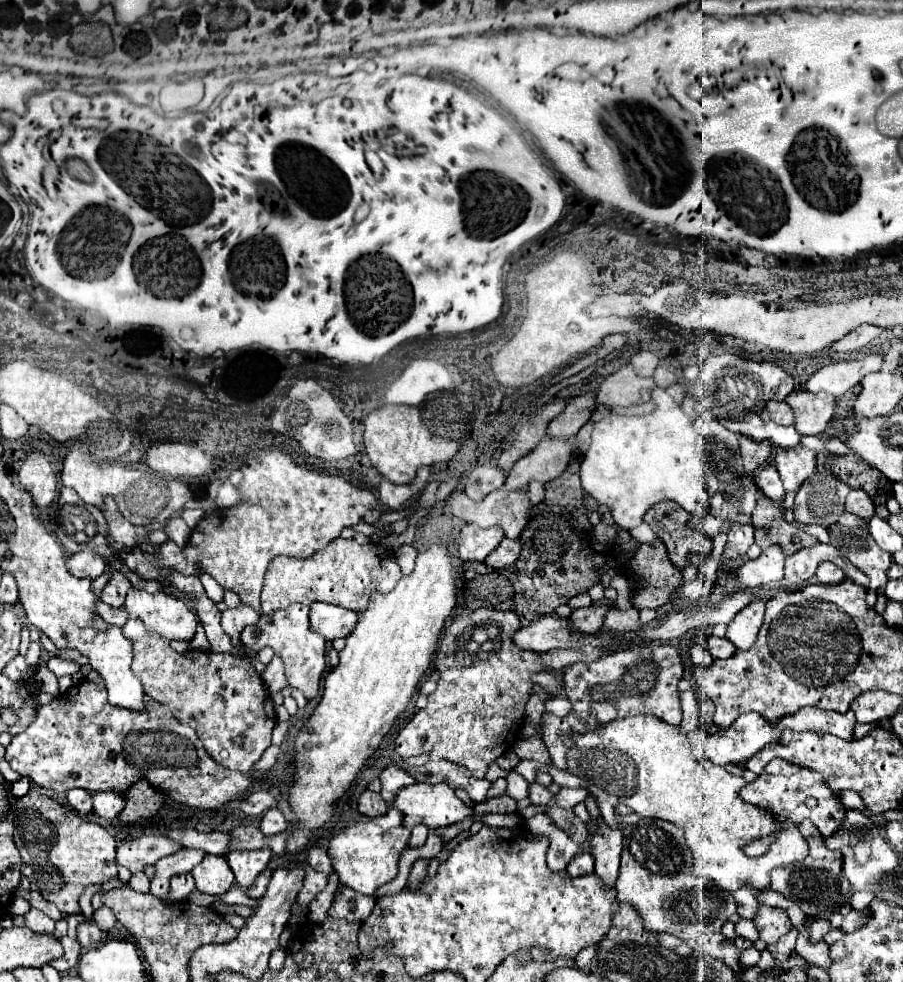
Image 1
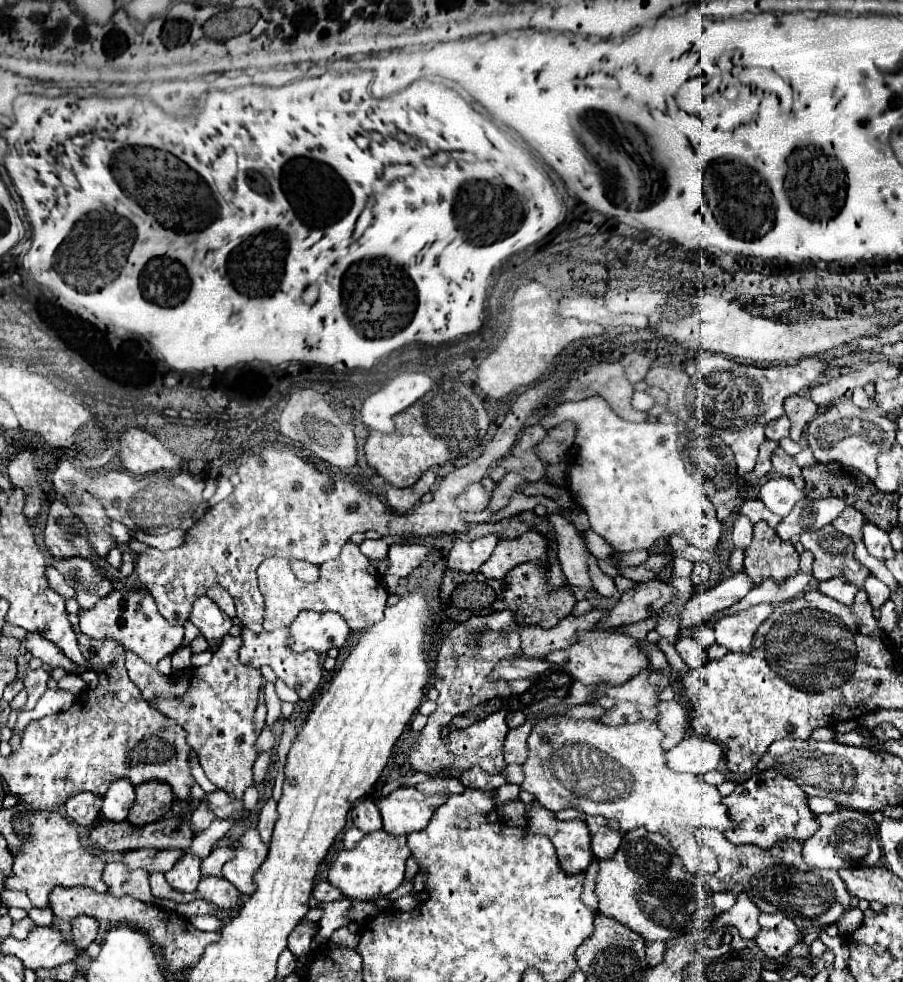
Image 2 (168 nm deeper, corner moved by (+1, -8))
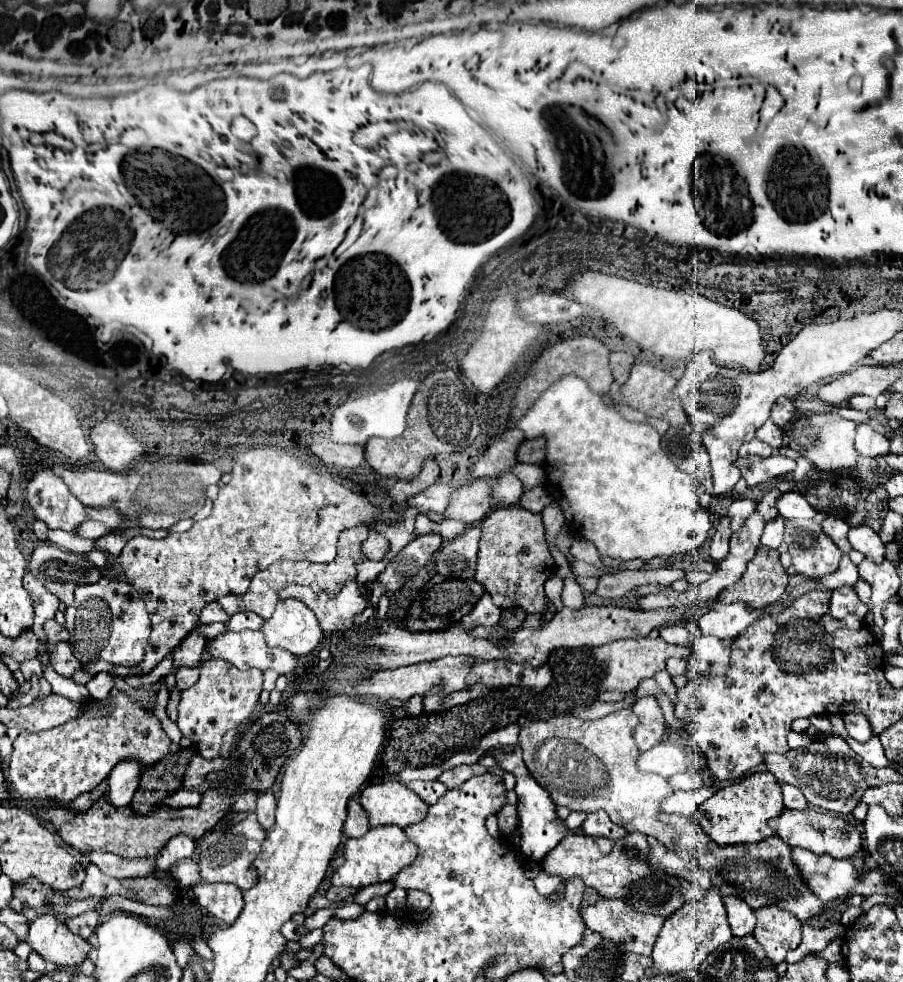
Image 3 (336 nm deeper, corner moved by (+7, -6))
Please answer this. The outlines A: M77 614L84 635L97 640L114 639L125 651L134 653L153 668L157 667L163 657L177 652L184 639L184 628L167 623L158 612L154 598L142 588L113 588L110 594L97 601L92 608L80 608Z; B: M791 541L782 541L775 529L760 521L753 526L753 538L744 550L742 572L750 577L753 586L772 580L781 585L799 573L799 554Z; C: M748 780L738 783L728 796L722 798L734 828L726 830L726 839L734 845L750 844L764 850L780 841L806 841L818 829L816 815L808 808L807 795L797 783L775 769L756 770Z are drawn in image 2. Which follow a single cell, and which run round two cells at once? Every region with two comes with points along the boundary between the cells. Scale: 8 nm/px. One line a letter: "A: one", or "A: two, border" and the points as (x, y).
A: one
B: one
C: one

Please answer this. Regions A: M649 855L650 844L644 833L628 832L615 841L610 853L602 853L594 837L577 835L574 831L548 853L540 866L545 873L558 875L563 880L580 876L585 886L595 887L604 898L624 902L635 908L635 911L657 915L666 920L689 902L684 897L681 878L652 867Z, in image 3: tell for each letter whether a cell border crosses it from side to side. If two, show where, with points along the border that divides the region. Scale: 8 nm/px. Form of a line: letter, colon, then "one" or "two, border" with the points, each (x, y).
A: one

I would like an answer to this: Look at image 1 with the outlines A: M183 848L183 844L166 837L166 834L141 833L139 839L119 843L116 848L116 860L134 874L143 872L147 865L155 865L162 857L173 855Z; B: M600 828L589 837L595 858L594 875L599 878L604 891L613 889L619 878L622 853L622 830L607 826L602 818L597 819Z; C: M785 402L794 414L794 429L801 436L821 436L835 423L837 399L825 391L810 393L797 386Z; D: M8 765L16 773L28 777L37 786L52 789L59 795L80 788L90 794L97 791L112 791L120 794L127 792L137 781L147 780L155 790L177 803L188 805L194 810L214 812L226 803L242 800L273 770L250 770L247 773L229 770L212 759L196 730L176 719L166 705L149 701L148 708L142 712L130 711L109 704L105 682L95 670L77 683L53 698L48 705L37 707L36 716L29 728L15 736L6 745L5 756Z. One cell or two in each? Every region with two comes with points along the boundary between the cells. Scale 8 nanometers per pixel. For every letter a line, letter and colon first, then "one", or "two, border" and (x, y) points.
A: one
B: one
C: one
D: one

